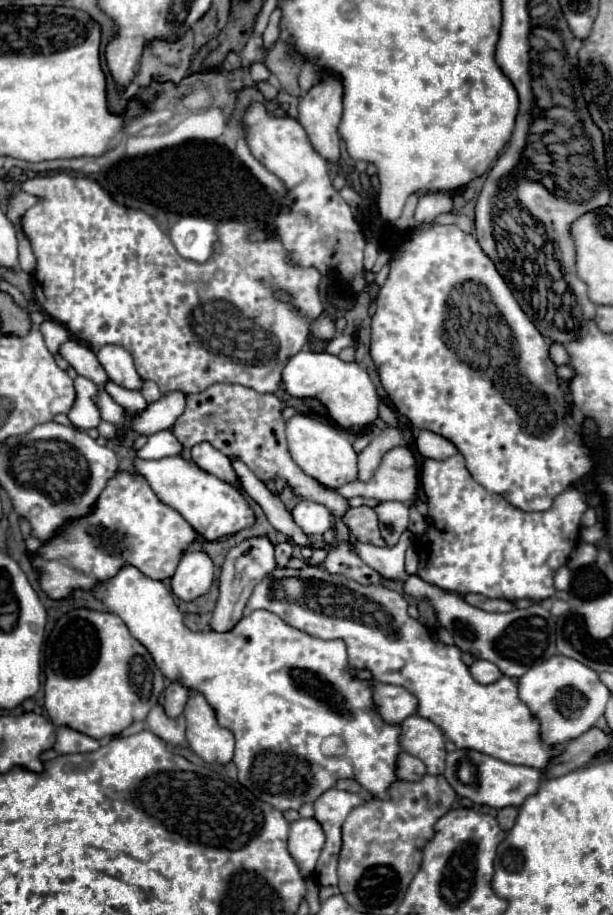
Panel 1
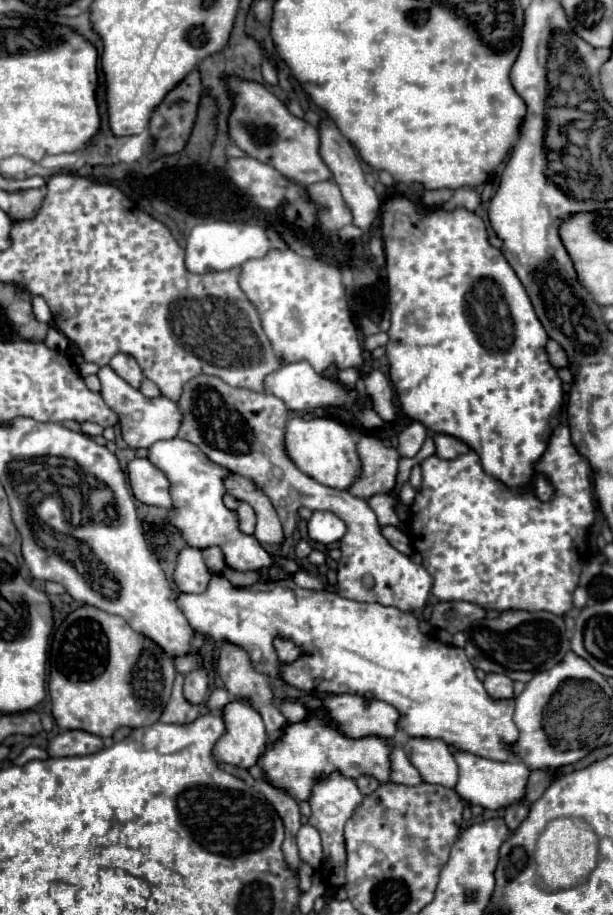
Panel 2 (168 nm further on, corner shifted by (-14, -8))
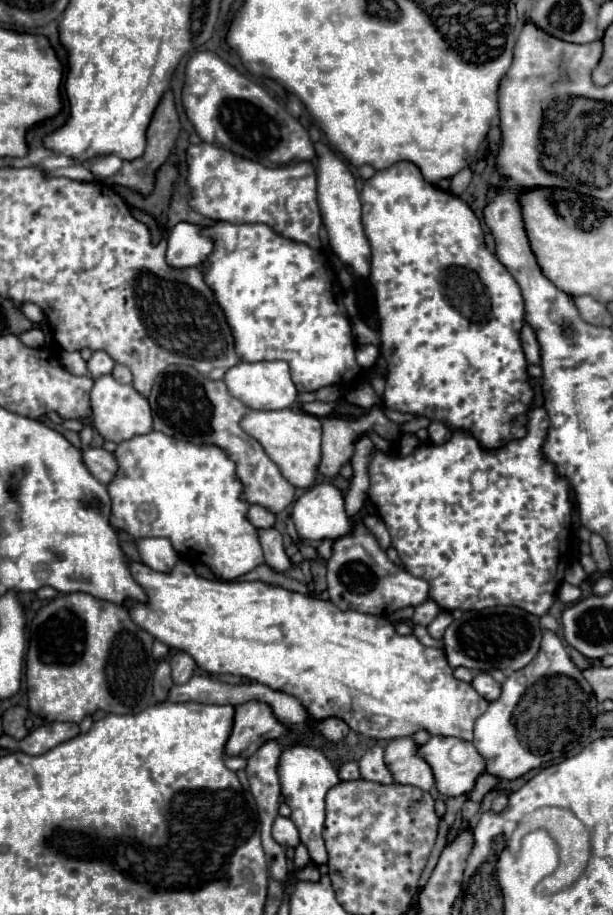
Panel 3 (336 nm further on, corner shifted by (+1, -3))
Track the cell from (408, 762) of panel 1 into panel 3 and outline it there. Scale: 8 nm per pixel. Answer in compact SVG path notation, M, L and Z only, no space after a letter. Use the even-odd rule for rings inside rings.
M373 745L361 757L359 769L361 769L361 777L367 781L375 781L375 783L383 783L383 785L393 783L393 775L383 761L383 747L381 745Z

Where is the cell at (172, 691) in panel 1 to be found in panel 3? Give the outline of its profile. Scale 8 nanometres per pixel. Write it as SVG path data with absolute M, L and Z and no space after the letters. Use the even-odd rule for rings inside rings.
M175 651L171 657L169 657L169 663L171 663L171 669L173 669L173 683L175 685L181 685L185 681L189 681L195 673L195 661L191 655L183 653L183 651Z

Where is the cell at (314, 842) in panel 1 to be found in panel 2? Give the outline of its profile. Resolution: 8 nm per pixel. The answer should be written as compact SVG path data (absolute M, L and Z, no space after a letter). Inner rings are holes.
M310 824L300 826L300 830L296 834L296 844L298 844L300 860L308 862L312 868L316 868L320 864L320 860L322 860L320 832L314 826L310 826Z

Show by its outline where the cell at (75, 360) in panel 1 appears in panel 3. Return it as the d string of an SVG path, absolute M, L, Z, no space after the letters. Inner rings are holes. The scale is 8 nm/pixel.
M101 375L93 379L93 389L91 389L91 409L93 409L93 423L99 435L105 441L127 441L137 435L145 435L153 431L153 413L147 397L137 393L133 385L123 385L115 381L113 375Z

